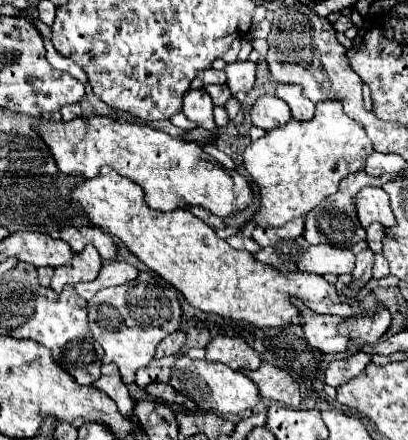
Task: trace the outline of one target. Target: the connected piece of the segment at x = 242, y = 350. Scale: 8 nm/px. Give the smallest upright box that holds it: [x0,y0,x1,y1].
[206,335,262,369]

